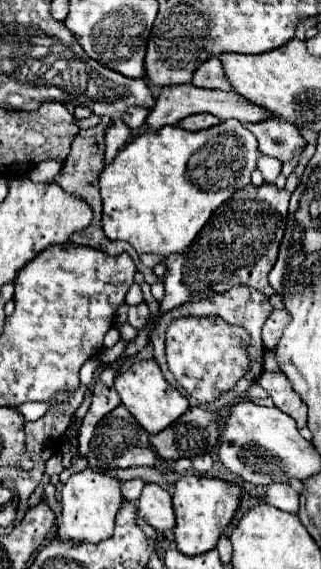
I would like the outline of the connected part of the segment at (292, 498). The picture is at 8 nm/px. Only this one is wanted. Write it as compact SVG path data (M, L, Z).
M269 484L267 486L265 502L271 504L271 506L275 506L275 508L279 508L279 510L291 512L291 514L299 512L297 492L289 484Z

